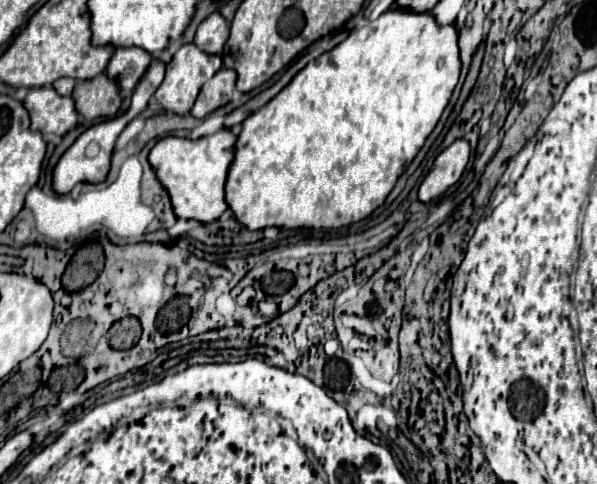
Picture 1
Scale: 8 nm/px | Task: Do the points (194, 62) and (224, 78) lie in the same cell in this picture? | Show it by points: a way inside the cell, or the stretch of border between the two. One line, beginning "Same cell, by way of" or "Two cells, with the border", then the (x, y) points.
Two cells, with the border (190, 114), (204, 82), (223, 67)

